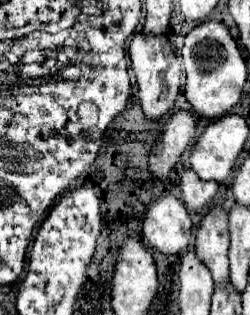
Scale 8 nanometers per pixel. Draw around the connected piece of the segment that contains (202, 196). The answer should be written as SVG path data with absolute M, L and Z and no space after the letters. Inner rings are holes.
M192 168L180 172L180 192L188 210L198 212L212 204L220 184L216 180L200 180Z

